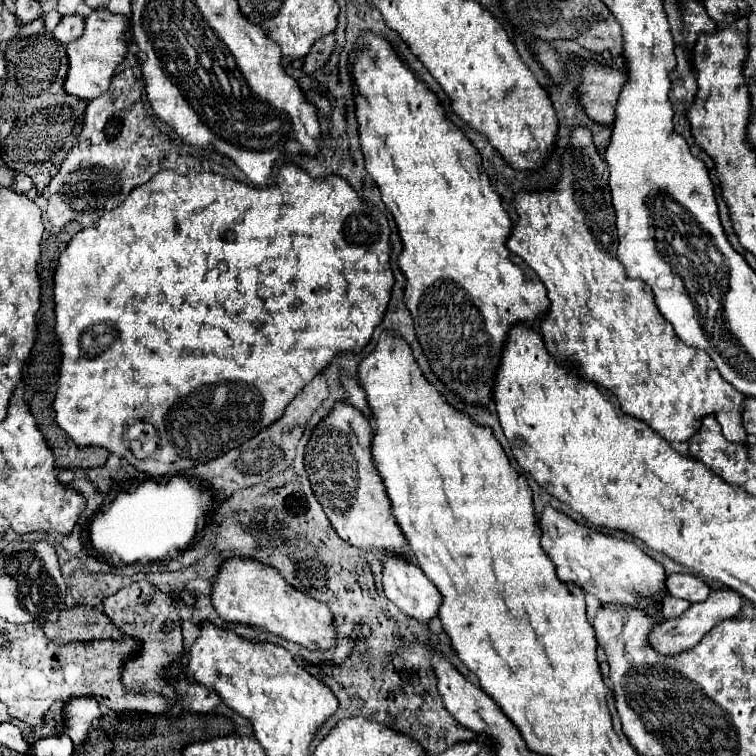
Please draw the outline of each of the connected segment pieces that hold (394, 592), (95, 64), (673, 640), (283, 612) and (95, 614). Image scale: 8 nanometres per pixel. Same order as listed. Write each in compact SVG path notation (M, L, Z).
M385 553L383 589L385 595L409 617L415 617L423 623L429 623L429 619L437 617L441 593L425 577L425 573L415 563L407 563L405 557L401 559L395 553Z
M93 9L91 15L85 17L85 29L79 39L67 45L67 59L69 71L65 79L65 91L69 95L81 99L95 99L109 89L109 81L115 73L115 67L123 61L127 47L125 47L125 31L129 27L129 19L125 15L111 13L109 9Z
M715 589L709 593L709 597L701 603L695 603L691 605L683 615L675 617L675 619L665 619L659 627L655 627L655 631L649 635L649 641L651 645L663 653L663 655L675 655L683 649L691 649L695 647L703 635L707 635L717 623L725 621L725 619L731 619L735 617L739 611L741 611L741 595L733 589Z
M231 557L223 561L211 583L211 603L227 623L249 623L307 649L329 649L335 645L333 615L327 605L289 585L275 567L255 559Z
M75 605L63 609L55 623L43 625L43 631L55 643L123 637L123 633L107 619L107 615L91 605Z

